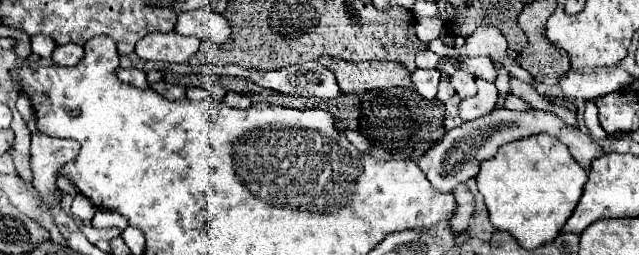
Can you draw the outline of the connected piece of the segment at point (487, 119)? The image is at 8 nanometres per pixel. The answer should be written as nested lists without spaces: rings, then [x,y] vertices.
[[[494,109],[492,113],[484,115],[484,117],[478,117],[474,121],[468,121],[468,123],[462,123],[460,127],[448,131],[444,135],[444,139],[434,145],[432,149],[428,149],[420,159],[418,159],[418,165],[422,167],[424,175],[428,177],[428,181],[442,193],[452,193],[454,187],[458,187],[460,183],[466,183],[470,179],[474,179],[478,175],[478,165],[484,161],[484,159],[490,159],[496,155],[496,151],[504,145],[504,143],[510,143],[510,141],[516,141],[516,139],[522,139],[522,137],[530,137],[530,135],[540,135],[540,133],[546,133],[546,135],[552,135],[556,139],[560,139],[568,151],[574,155],[574,159],[584,167],[588,169],[590,167],[590,161],[600,157],[604,153],[604,149],[590,137],[590,135],[584,135],[582,131],[574,129],[574,127],[568,127],[560,117],[556,117],[554,113],[550,111],[508,111],[508,109]]]

